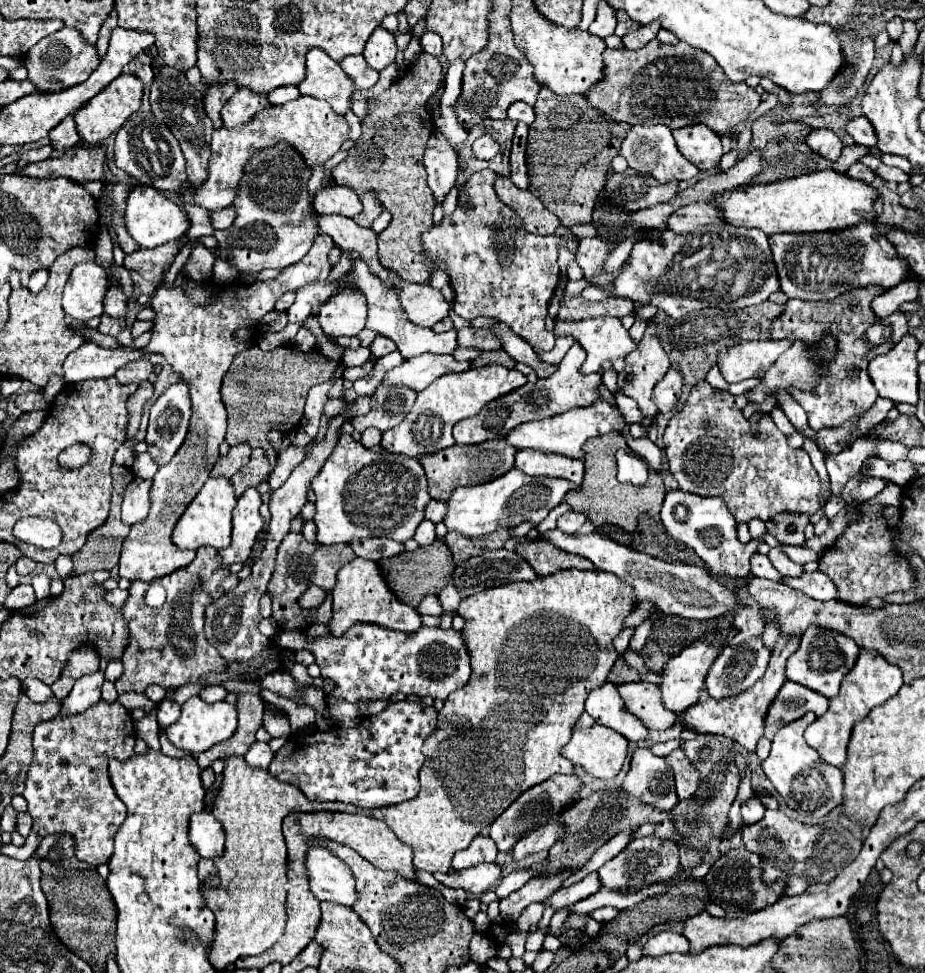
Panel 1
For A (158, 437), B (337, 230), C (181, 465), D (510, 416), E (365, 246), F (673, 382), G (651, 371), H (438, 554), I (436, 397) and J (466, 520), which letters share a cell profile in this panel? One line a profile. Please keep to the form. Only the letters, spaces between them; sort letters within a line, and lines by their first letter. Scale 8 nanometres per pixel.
A
B E
C
D
F
G
H
I
J

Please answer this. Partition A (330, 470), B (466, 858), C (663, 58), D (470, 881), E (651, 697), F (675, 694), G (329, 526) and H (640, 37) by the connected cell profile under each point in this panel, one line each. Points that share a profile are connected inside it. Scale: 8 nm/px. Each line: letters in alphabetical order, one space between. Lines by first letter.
A G
B
C
D
E
F
H

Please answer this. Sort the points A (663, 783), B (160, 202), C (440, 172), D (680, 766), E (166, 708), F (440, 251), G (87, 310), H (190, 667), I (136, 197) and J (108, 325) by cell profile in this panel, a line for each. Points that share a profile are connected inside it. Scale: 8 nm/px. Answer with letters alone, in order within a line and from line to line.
A
B I
C
D
E
F
G
H
J

